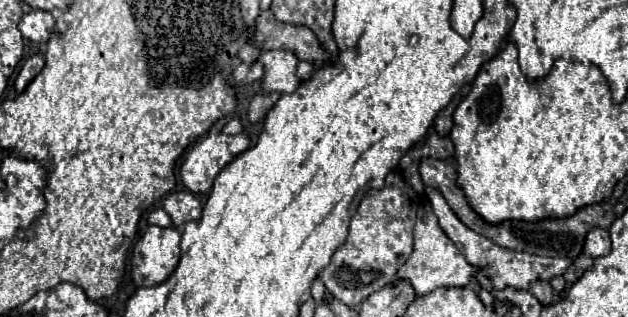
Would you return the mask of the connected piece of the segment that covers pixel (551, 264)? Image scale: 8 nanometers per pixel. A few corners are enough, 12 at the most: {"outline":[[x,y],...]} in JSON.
{"outline":[[427,188],[439,226],[493,284],[529,290],[563,276],[569,258],[531,256],[469,230]]}

